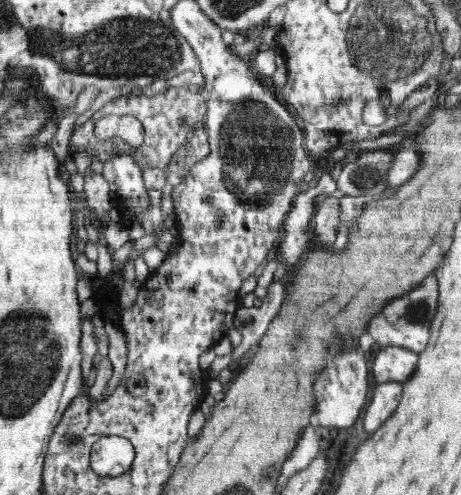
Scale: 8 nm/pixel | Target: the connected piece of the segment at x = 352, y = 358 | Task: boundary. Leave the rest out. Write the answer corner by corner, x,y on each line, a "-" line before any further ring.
348,350
342,356
334,358
317,376
313,390
320,425
326,428
350,428
360,418
370,388
368,364
364,354
358,350

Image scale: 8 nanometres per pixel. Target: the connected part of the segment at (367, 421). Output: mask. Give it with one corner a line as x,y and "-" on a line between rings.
402,383
377,384
372,392
370,406
366,408
366,414
364,414
364,428
369,436
384,424
384,420
392,416
392,412
400,402
400,396
402,396

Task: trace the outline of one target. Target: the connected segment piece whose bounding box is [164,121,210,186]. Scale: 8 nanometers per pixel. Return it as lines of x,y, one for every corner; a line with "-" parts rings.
198,121
189,132
186,140
179,146
176,154
172,156
170,164
167,164
165,177
168,183
177,185
189,173
189,170
200,160
204,160
209,150
209,139
204,121

